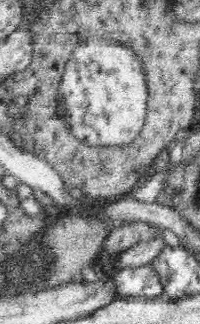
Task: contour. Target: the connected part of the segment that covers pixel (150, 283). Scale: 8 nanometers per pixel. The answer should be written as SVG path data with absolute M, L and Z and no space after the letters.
M154 265L124 267L111 275L118 285L117 298L126 298L130 295L153 297L164 293L161 275L156 271Z

